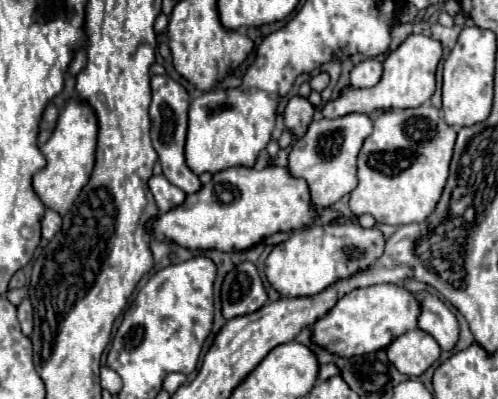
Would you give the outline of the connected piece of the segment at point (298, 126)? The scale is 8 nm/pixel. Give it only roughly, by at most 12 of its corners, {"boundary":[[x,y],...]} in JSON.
{"boundary":[[296,95],[284,111],[286,129],[300,139],[314,115],[308,99]]}

